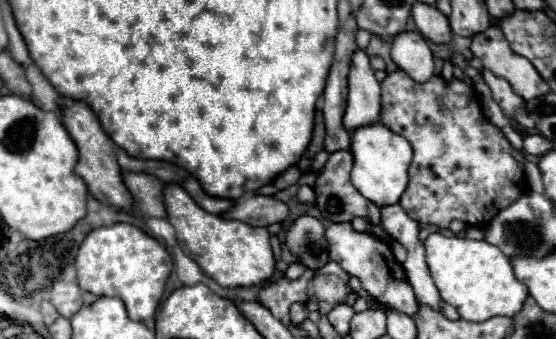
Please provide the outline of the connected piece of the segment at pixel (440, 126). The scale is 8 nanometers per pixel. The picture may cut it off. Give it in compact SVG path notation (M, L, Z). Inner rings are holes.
M396 69L382 81L382 117L380 123L390 131L396 131L414 149L410 165L410 183L400 197L402 209L420 223L446 229L454 219L464 221L470 227L486 227L500 209L512 205L526 191L524 167L512 157L514 149L504 131L490 123L482 103L472 85L452 77L450 81L432 75L426 83L414 81L406 71Z

